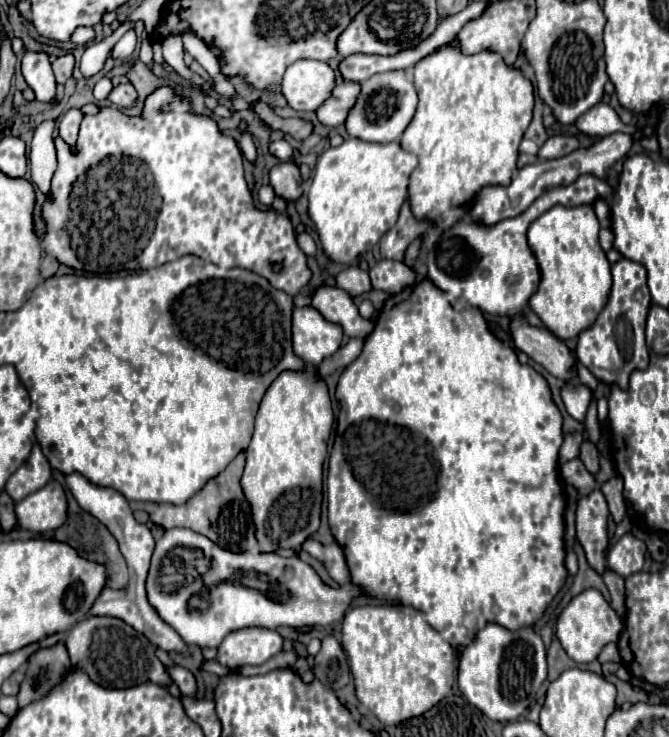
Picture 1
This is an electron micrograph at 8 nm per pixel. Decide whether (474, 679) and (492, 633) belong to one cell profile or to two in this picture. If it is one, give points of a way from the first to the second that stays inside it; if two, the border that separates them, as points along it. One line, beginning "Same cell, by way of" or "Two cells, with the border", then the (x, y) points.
Same cell, by way of (482, 658)

